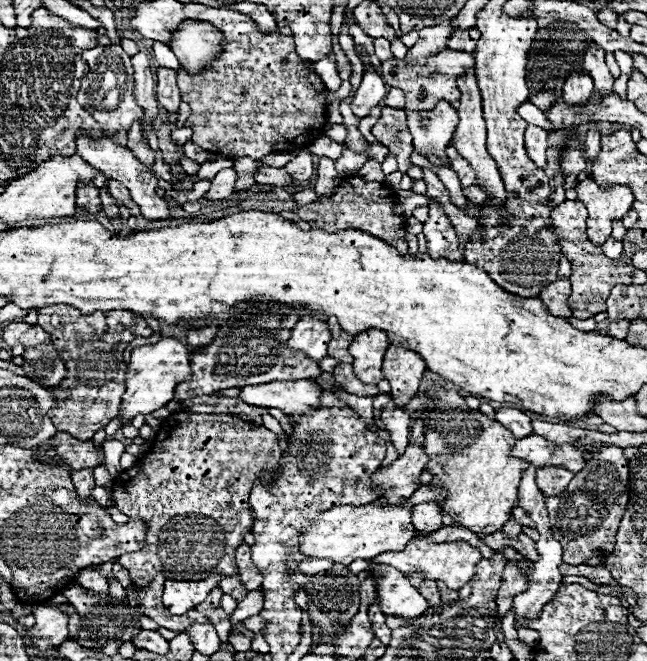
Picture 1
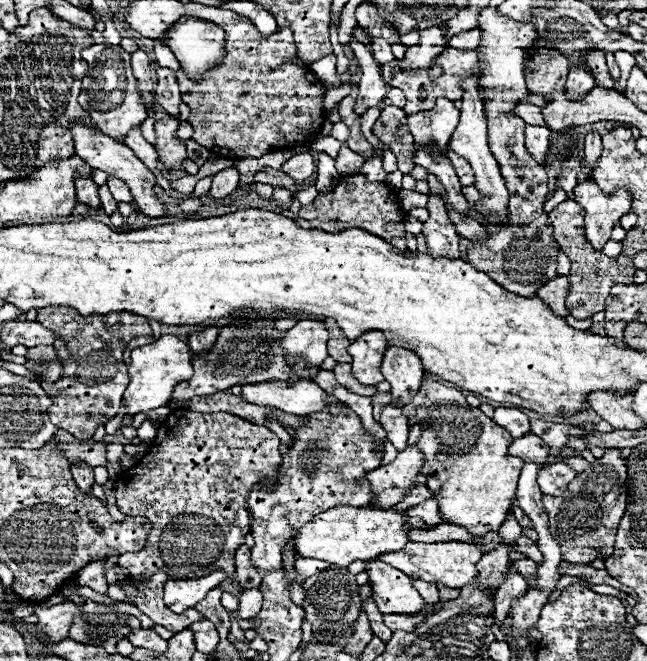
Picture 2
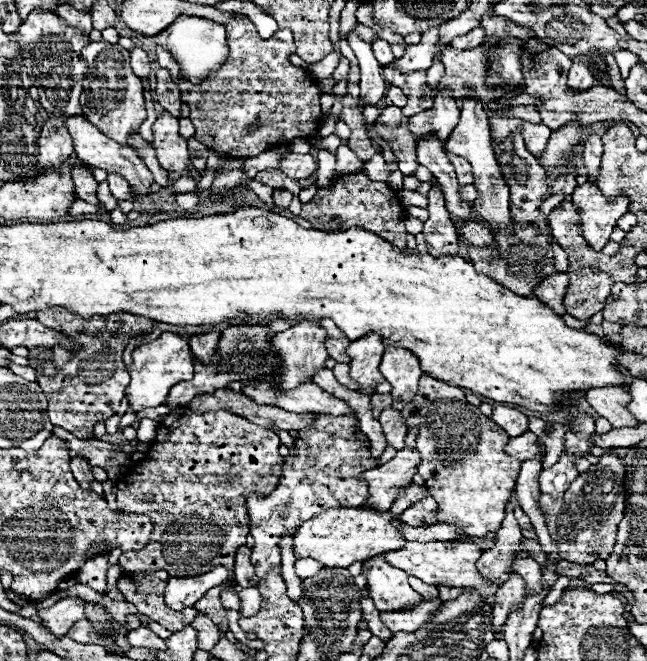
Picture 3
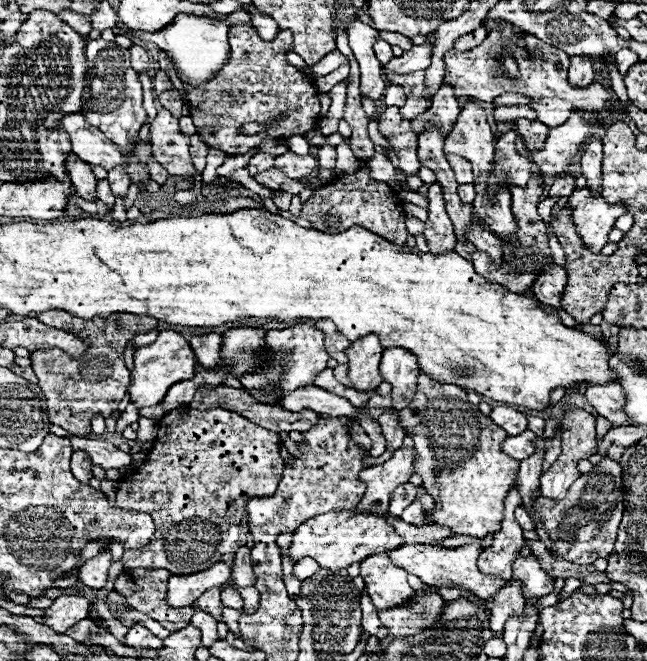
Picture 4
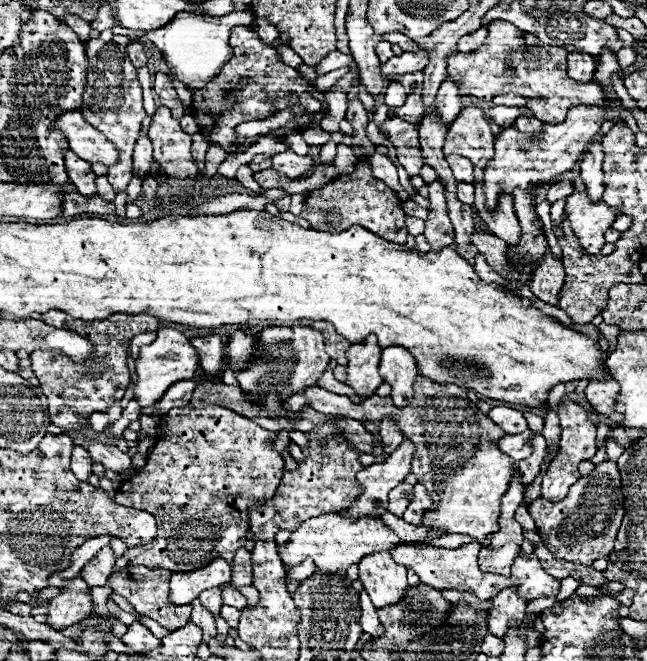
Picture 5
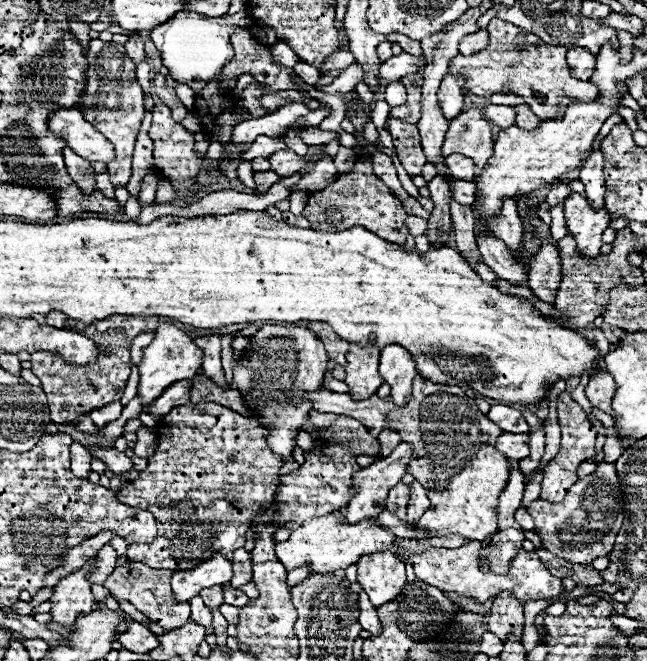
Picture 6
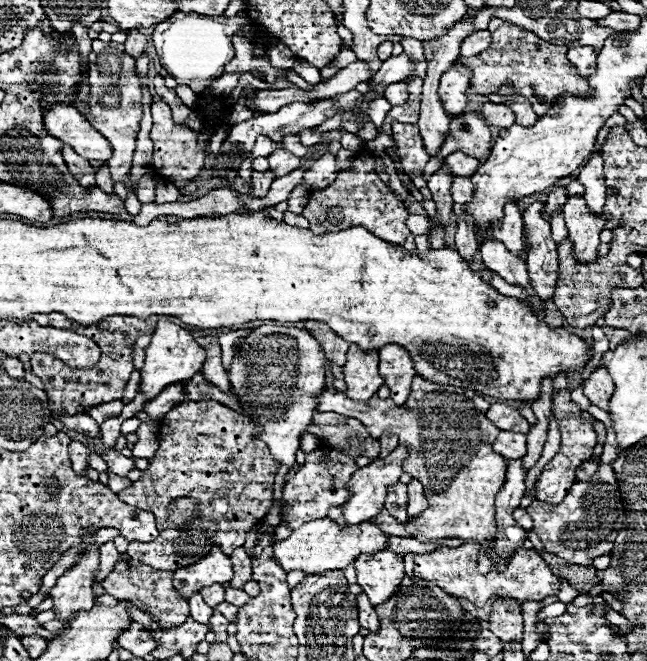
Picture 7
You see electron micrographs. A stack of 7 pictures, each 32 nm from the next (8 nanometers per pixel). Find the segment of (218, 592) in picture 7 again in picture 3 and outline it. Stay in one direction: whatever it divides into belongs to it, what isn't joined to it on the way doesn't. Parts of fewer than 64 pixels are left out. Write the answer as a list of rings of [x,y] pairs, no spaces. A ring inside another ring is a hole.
[[[220,586],[208,590],[208,592],[194,604],[194,608],[200,610],[200,612],[204,612],[204,614],[208,614],[208,616],[212,616],[212,620],[214,620],[218,626],[228,628],[226,614],[224,614],[224,606],[220,604],[220,592],[222,592]]]

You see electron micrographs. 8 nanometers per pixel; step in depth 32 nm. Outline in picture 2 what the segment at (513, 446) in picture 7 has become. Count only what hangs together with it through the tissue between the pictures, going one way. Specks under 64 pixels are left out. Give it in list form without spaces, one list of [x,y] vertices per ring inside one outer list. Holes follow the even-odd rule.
[[[528,432],[528,436],[512,440],[512,444],[508,446],[508,454],[520,460],[536,460],[538,464],[544,464],[548,458],[548,446],[542,442],[540,436]]]

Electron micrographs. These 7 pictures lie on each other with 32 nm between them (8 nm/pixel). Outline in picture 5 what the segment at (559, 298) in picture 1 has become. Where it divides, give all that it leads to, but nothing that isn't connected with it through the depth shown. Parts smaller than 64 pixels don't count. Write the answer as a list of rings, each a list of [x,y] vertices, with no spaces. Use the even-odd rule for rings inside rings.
[[[548,248],[548,252],[536,262],[536,268],[532,272],[528,286],[536,298],[540,298],[546,304],[556,306],[562,282],[564,282],[562,262]]]

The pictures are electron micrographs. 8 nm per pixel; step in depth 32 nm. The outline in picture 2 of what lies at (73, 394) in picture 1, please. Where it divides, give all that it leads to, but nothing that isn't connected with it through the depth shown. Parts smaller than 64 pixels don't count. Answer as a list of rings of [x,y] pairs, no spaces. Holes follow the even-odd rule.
[[[42,308],[38,312],[38,322],[60,336],[60,344],[56,342],[55,347],[57,359],[64,370],[56,382],[40,380],[40,386],[52,400],[48,416],[54,426],[74,434],[78,440],[90,440],[96,424],[104,424],[120,410],[122,394],[128,386],[128,372],[122,362],[122,352],[132,338],[152,334],[148,318],[132,316],[128,312],[84,318],[78,312],[72,312],[72,308]]]

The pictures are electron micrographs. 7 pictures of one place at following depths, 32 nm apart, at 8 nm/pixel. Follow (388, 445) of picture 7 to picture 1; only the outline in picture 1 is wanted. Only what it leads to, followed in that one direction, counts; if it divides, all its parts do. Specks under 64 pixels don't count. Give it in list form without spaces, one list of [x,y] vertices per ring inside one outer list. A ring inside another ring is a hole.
[[[388,402],[382,408],[382,418],[380,418],[382,426],[388,430],[392,444],[396,446],[398,452],[404,452],[404,448],[408,446],[408,434],[410,434],[410,416],[404,414],[402,408],[396,408],[394,402]]]

